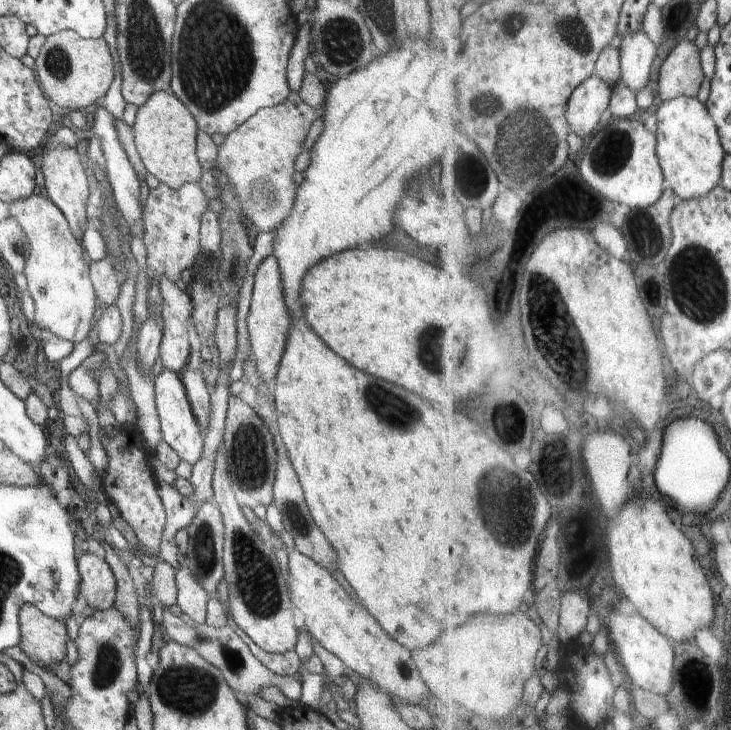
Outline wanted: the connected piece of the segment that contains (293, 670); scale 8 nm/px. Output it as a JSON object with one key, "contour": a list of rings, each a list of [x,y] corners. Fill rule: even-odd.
{"contour":[[[243,636],[248,650],[268,669],[270,672],[282,676],[294,676],[301,670],[300,658],[294,649],[286,654],[268,654],[264,652],[263,648],[260,648],[254,640],[250,640],[248,636]]]}

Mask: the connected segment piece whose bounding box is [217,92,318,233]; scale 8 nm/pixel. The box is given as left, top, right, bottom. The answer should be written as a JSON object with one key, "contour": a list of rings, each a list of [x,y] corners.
{"contour":[[[291,92],[282,104],[257,110],[242,126],[227,134],[224,143],[218,147],[217,166],[226,174],[230,188],[234,186],[234,194],[240,202],[242,212],[260,230],[260,233],[276,229],[282,220],[290,216],[294,208],[296,190],[298,190],[294,182],[296,158],[303,151],[308,131],[317,118],[314,108],[308,106],[298,93]]]}

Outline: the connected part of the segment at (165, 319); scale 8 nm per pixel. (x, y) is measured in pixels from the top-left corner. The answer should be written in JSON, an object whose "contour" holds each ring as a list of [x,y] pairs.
{"contour":[[[163,278],[159,282],[162,296],[162,340],[159,346],[160,362],[172,372],[181,374],[187,367],[190,342],[186,322],[192,312],[189,293],[181,284]]]}

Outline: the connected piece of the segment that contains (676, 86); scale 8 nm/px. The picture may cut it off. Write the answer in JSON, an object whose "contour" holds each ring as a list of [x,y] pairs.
{"contour":[[[685,39],[664,62],[660,70],[663,102],[678,96],[698,97],[706,80],[702,53],[695,42]]]}

